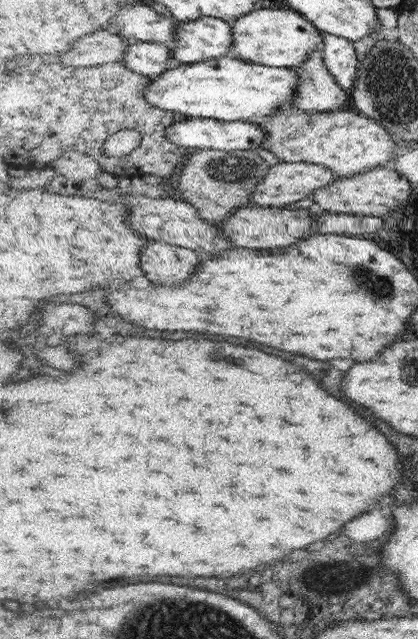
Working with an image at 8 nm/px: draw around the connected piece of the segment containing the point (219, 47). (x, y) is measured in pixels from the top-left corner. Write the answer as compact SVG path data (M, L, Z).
M214 16L180 22L176 40L169 45L180 64L219 59L232 54L234 26Z

